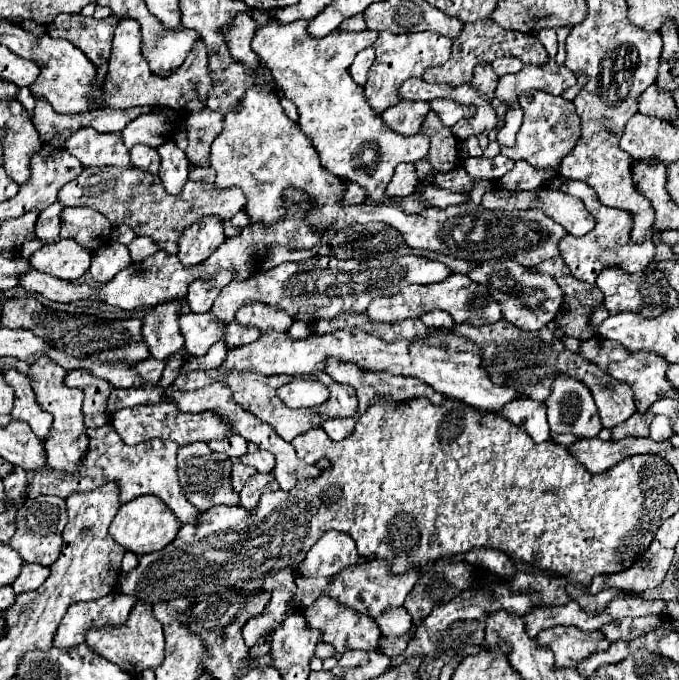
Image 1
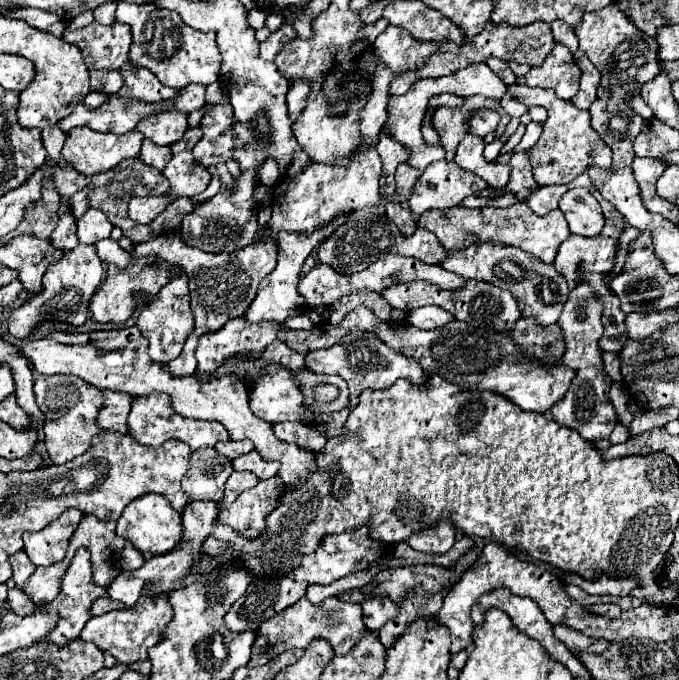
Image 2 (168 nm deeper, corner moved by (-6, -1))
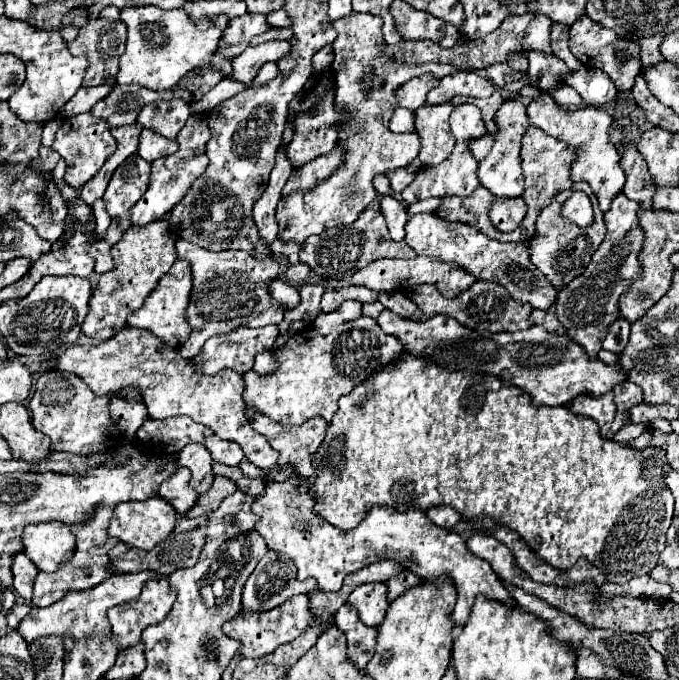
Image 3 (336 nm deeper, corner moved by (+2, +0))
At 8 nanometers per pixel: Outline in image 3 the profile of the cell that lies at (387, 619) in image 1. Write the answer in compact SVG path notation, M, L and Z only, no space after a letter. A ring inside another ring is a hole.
M365 583L359 585L351 595L349 595L349 605L357 609L357 615L365 625L379 627L381 621L385 619L387 613L387 585L381 583Z

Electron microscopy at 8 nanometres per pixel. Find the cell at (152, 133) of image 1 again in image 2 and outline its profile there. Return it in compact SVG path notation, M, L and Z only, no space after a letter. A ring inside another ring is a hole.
M177 110L153 114L145 120L141 120L135 130L139 130L141 134L145 134L145 138L149 138L161 146L171 146L171 144L179 142L183 138L185 130L189 128L187 116L189 114L177 112Z

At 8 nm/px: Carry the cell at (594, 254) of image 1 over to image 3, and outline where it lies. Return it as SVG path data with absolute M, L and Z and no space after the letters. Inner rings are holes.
M579 181L573 183L573 186L560 192L551 201L549 207L545 207L537 219L537 237L533 239L533 243L529 245L529 257L531 261L547 275L547 279L555 285L555 287L563 287L567 285L571 279L579 277L585 267L589 265L595 249L601 245L601 241L605 239L605 233L607 233L607 227L605 227L605 221L603 221L603 211L599 209L599 203L597 203L597 197L593 195L593 191L589 189L589 185L585 181ZM575 189L579 191L585 191L593 203L593 211L595 211L595 223L587 229L581 229L577 225L573 225L572 222L567 221L561 217L561 205L571 196Z

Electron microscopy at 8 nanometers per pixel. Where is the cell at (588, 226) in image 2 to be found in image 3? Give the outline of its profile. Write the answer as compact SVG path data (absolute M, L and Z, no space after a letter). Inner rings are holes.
M573 191L573 195L561 207L561 217L583 229L593 225L593 207L589 197L583 191Z

